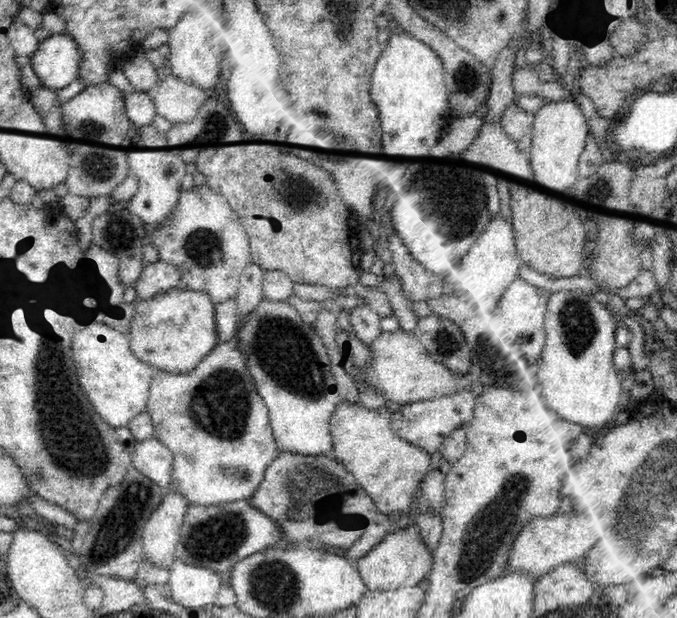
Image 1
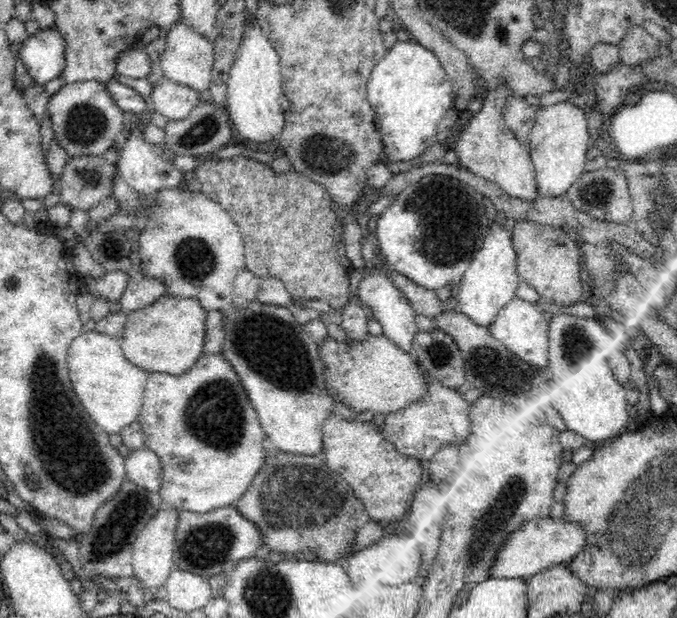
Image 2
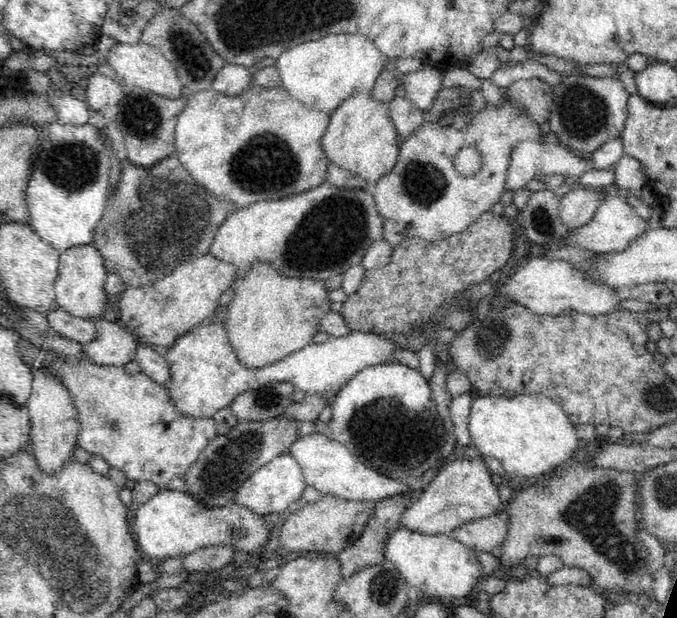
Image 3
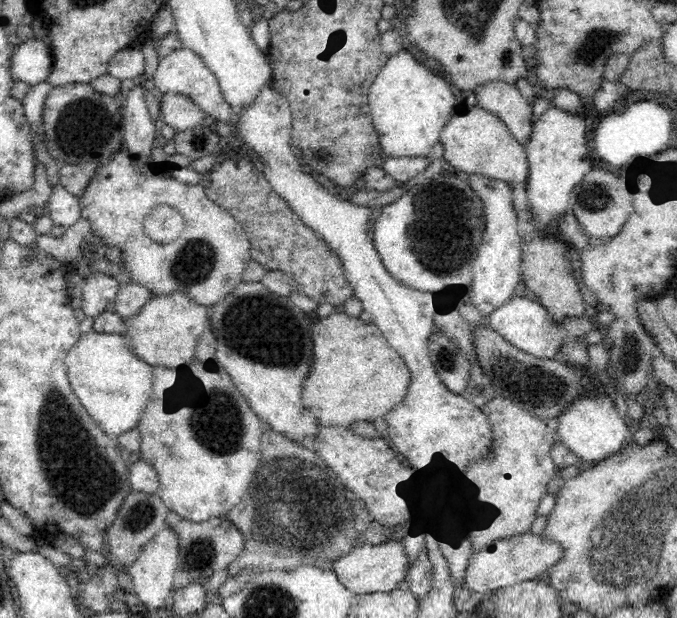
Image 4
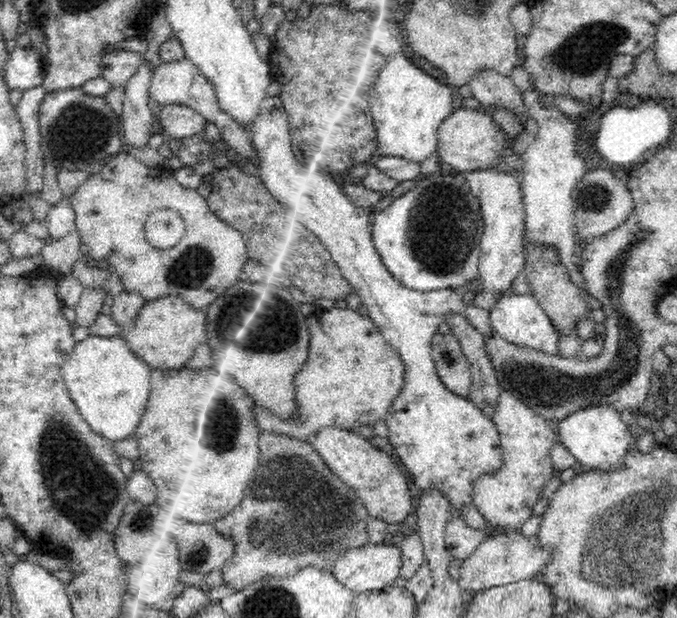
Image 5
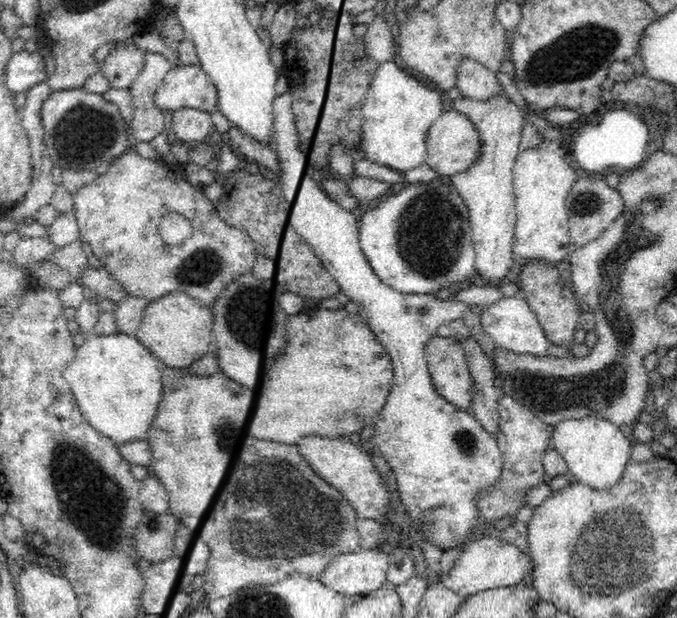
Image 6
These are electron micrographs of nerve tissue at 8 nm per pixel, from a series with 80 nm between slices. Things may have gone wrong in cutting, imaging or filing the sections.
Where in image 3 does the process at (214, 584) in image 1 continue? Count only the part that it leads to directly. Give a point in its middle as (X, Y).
(101, 91)

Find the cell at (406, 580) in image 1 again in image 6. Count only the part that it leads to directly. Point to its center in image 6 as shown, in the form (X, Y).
(356, 573)

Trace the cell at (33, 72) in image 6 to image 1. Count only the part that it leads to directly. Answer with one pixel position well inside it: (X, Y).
(56, 61)

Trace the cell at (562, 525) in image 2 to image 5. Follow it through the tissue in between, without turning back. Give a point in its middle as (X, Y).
(509, 557)

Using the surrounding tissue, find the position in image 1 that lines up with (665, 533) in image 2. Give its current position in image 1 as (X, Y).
(660, 527)

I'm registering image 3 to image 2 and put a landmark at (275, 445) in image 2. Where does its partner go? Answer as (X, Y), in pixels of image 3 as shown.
(226, 216)

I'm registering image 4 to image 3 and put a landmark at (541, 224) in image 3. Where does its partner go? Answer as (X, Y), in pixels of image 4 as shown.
(204, 135)

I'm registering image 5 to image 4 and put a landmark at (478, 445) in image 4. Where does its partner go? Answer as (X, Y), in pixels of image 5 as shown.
(479, 441)

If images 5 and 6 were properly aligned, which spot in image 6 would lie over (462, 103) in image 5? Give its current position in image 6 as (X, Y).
(456, 105)

